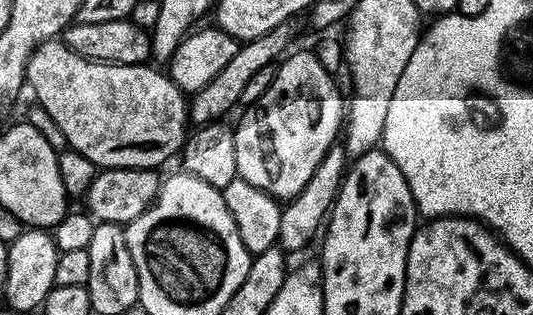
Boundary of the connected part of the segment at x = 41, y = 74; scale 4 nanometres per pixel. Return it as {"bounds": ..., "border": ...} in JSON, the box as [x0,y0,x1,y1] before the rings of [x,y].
{"bounds":[26,40,189,169],"border":[[[62,40],[36,45],[27,65],[26,84],[35,92],[38,108],[49,111],[53,123],[61,127],[68,146],[96,167],[103,169],[155,169],[178,154],[189,136],[188,98],[171,82],[166,72],[150,69],[150,64],[108,65],[77,55]]]}

